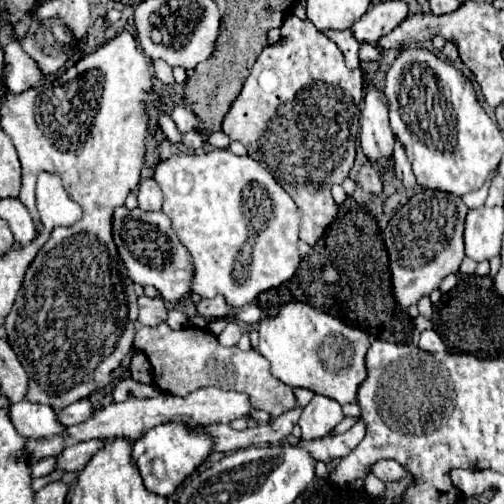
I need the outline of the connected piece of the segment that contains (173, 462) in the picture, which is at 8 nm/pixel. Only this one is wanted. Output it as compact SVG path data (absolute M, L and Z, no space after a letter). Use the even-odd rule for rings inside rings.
M168 422L150 428L140 440L132 444L132 464L138 468L146 490L158 494L158 496L170 496L188 474L196 470L198 464L212 452L212 438L206 434L194 434L184 432L184 428L178 422ZM154 458L160 458L164 462L164 478L158 478L154 472Z

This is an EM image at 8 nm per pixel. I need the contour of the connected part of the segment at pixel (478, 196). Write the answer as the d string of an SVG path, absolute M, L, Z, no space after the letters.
M493 170L487 178L486 183L479 190L470 192L462 197L463 202L469 209L476 209L485 204L490 188L490 182L497 175L497 170Z

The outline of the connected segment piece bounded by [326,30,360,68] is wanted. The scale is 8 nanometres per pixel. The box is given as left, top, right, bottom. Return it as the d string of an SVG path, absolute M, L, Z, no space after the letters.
M350 30L346 32L326 32L342 50L344 58L346 58L346 66L348 68L358 68L360 66L360 58L358 58L358 50L360 50L360 42L354 38L354 34Z

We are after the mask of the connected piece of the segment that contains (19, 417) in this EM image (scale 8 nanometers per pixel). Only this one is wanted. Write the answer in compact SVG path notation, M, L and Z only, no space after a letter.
M22 400L10 406L10 420L24 438L52 438L66 436L68 428L60 424L56 412L46 404L32 404Z

